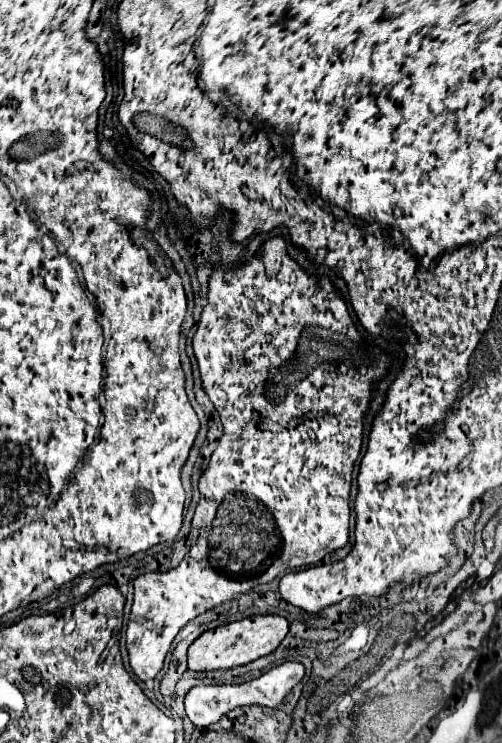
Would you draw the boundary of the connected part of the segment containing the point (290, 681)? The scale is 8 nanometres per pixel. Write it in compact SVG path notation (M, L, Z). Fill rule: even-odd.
M287 661L281 663L273 669L269 669L267 673L263 673L261 677L247 681L247 683L239 683L239 685L199 685L193 687L187 695L185 695L185 711L187 717L193 721L195 727L209 727L213 723L217 723L225 713L237 709L237 707L245 707L245 705L261 705L261 707L277 707L287 693L303 679L305 675L305 667L299 661Z

